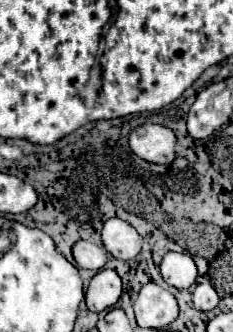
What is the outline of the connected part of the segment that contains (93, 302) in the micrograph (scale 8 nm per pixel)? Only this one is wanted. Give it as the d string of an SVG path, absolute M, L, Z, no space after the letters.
M99 270L85 292L87 308L91 312L103 312L117 304L121 296L121 278L115 270Z

